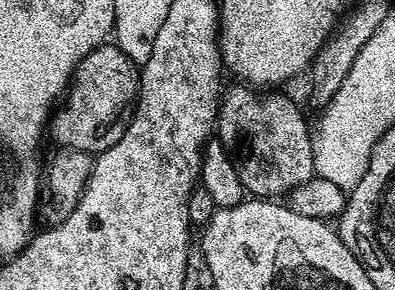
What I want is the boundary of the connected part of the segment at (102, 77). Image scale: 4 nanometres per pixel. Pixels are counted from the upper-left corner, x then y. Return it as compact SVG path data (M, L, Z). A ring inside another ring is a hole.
M115 42L101 43L76 66L76 74L72 76L72 82L58 110L51 116L50 135L57 139L60 147L73 147L89 153L99 153L110 149L128 129L128 120L132 117L139 90L140 71L137 64L133 63L132 59Z

